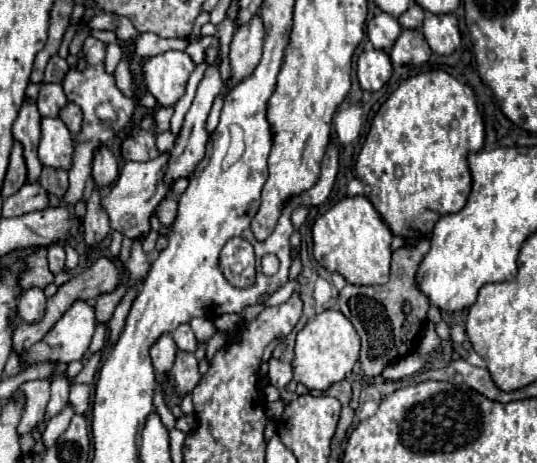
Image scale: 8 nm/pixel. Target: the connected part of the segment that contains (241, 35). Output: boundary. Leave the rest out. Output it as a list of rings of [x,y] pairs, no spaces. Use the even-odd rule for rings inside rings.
[[[254,16],[248,24],[240,26],[234,32],[230,44],[232,76],[224,82],[226,86],[236,86],[238,82],[252,76],[262,58],[262,38],[264,38],[264,26],[260,16]]]

